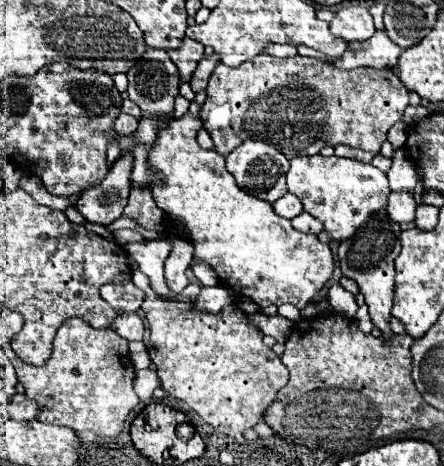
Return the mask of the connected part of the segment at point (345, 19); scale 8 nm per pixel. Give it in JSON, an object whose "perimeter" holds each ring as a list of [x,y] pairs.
{"perimeter":[[[347,6],[335,12],[335,18],[329,22],[329,30],[343,38],[345,42],[353,40],[367,40],[375,34],[373,18],[365,6]]]}

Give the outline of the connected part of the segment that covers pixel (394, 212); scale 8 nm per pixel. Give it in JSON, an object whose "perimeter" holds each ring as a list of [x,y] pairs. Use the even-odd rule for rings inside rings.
{"perimeter":[[[391,192],[387,214],[389,220],[401,224],[401,222],[413,222],[415,220],[415,200],[411,192]]]}

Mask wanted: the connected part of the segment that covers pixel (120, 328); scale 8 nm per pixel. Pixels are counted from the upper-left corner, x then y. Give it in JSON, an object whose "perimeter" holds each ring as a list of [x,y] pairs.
{"perimeter":[[[119,314],[111,328],[125,340],[143,340],[143,320],[137,314]]]}

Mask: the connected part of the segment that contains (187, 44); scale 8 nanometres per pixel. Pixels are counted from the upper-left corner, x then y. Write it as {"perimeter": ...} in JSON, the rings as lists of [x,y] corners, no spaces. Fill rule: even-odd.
{"perimeter":[[[183,38],[181,40],[181,48],[175,48],[175,50],[169,50],[167,52],[169,58],[177,64],[179,68],[179,74],[181,74],[181,80],[191,80],[191,74],[197,66],[197,62],[203,58],[203,44],[197,44],[197,40],[191,40],[191,38]]]}

